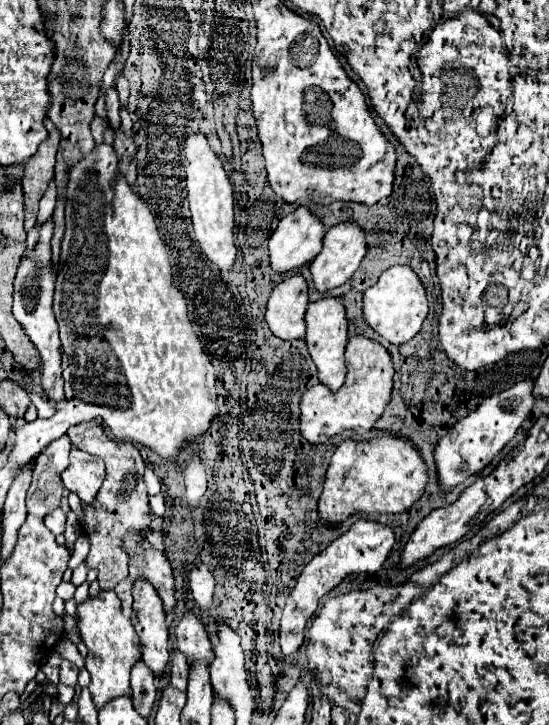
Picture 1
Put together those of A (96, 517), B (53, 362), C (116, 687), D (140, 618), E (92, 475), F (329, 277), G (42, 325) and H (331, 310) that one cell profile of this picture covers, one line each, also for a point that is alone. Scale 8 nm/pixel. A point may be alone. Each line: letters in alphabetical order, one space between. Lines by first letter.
A
B G
C
D
E
F
H

